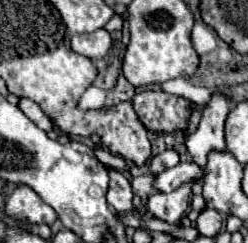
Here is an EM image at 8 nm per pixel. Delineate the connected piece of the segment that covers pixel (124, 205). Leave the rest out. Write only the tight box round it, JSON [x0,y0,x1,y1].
[107,169,133,211]

